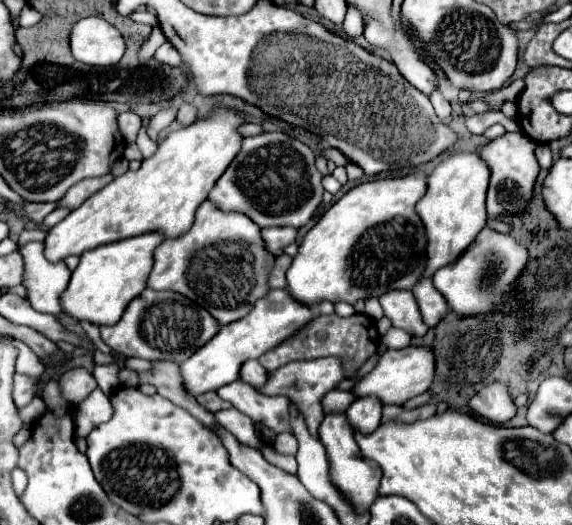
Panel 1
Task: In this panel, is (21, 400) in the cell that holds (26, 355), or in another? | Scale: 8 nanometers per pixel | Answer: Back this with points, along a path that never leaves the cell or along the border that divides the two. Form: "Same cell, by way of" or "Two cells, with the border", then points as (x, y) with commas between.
Two cells, with the border (16, 373), (38, 378)

